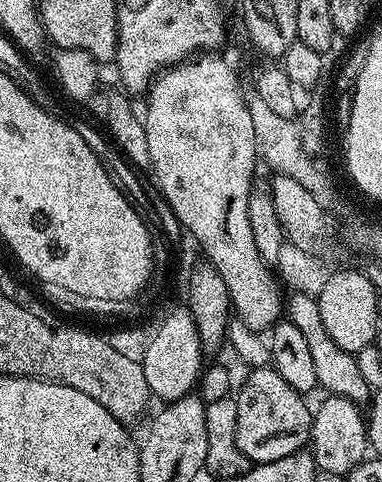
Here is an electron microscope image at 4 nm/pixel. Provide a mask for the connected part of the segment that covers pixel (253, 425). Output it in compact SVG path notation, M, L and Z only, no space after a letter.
M250 368L246 373L245 382L242 385L240 382L235 393L239 407L239 423L237 424L239 451L243 451L243 455L247 455L253 463L283 459L292 453L302 452L310 444L309 432L313 426L311 405L309 409L308 403L305 402L308 400L297 393L295 387L291 387L291 383L287 383L287 379L283 379L283 375L279 375L279 371L275 368Z

